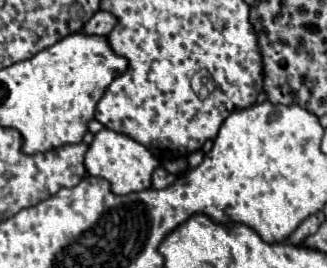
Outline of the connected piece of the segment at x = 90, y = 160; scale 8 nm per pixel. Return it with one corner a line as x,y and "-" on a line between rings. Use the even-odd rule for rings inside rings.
108,128
100,130
94,136
94,142
90,144
86,152
84,164
86,164
88,174
108,180
114,194
130,194
130,192
140,192
140,190
150,188
152,172
158,168
158,160
152,156
152,152
146,146

